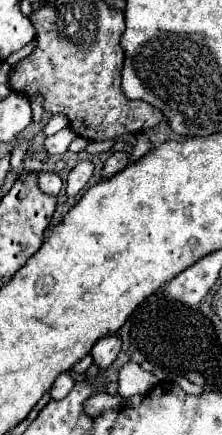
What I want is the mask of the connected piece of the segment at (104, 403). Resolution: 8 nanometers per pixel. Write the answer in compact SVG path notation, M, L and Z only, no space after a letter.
M94 393L94 395L90 395L90 397L84 401L82 411L84 411L86 415L96 417L96 415L100 415L100 413L106 411L106 409L120 409L120 407L124 407L124 405L126 405L126 401L124 401L120 395Z

